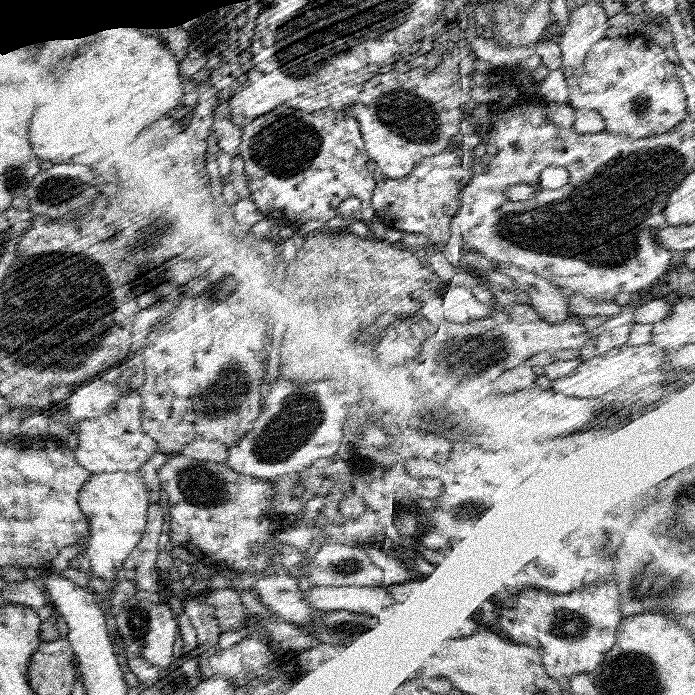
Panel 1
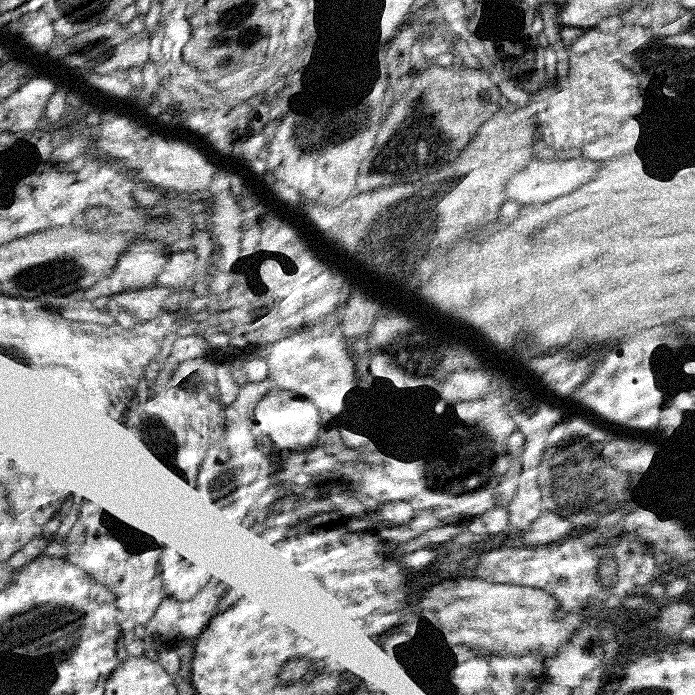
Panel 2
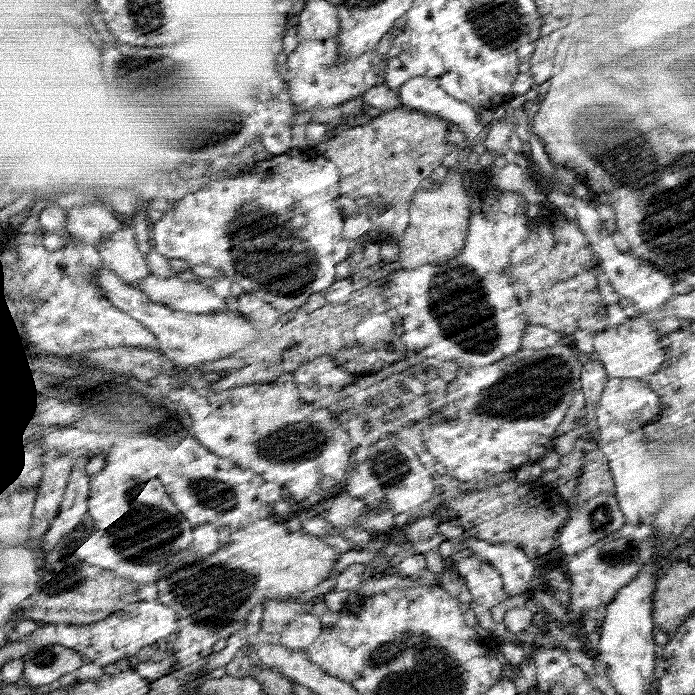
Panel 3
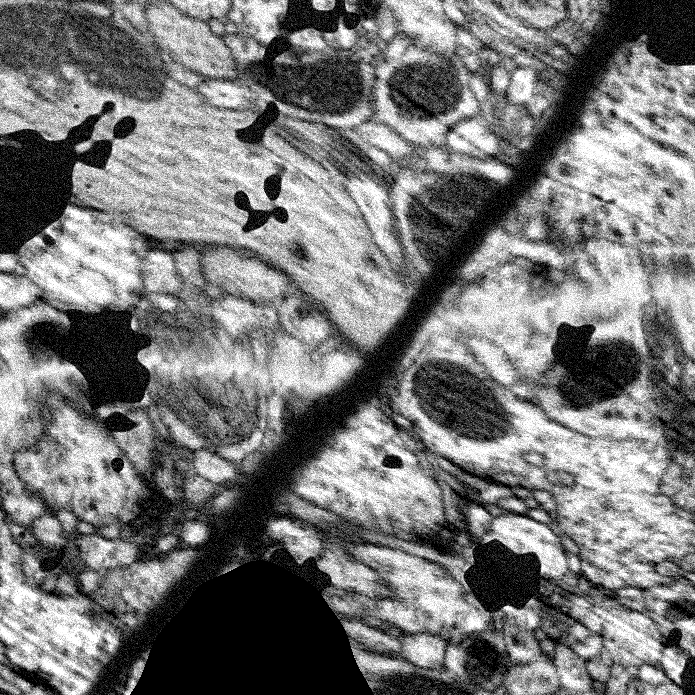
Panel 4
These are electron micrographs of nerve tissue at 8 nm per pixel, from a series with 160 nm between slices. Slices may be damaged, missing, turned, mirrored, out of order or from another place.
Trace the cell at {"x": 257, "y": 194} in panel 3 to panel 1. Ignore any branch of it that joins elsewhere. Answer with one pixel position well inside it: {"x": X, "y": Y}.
{"x": 463, "y": 359}

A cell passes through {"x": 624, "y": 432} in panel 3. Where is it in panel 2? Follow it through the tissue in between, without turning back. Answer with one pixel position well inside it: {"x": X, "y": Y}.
{"x": 619, "y": 404}

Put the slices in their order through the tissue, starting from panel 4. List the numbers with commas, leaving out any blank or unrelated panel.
4, 2, 1, 3

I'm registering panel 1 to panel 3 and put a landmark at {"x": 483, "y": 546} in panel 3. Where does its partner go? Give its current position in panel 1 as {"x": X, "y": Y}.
{"x": 238, "y": 636}

